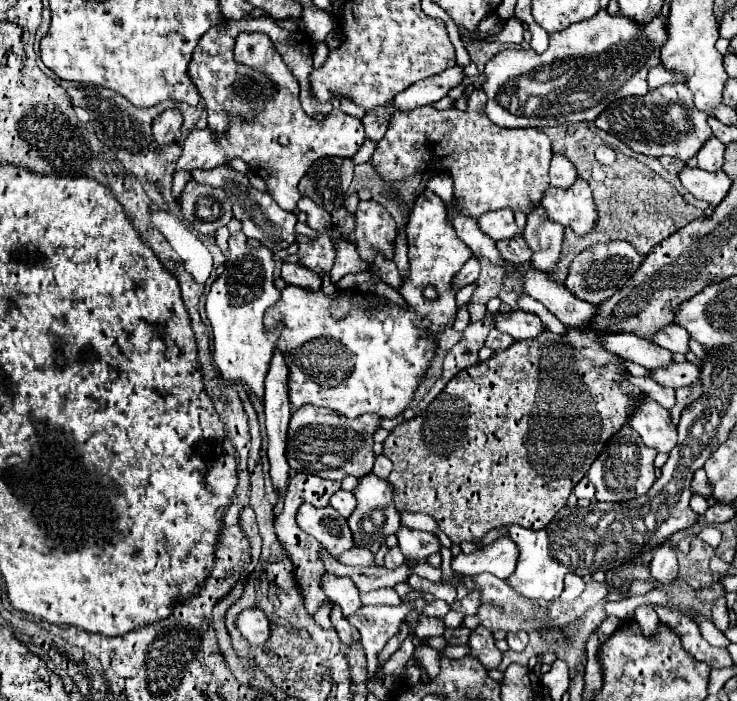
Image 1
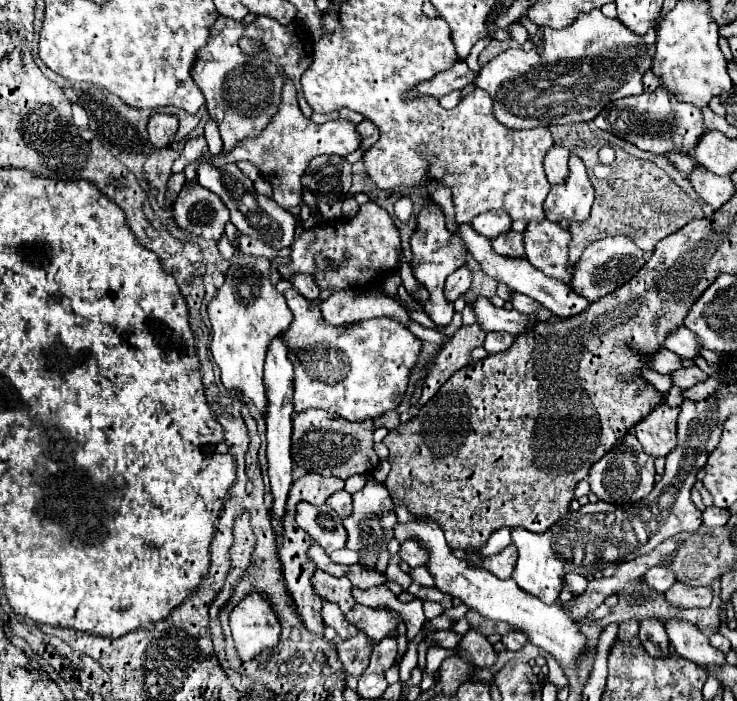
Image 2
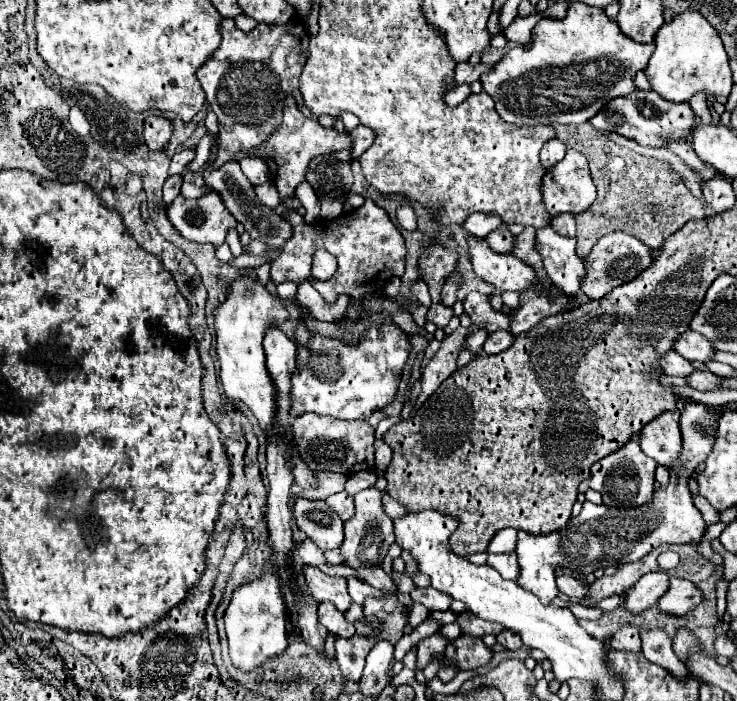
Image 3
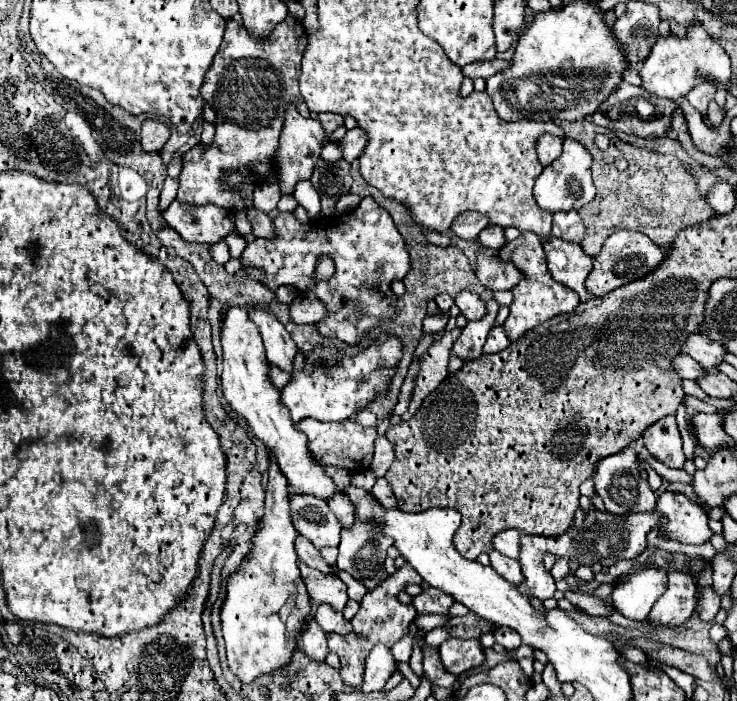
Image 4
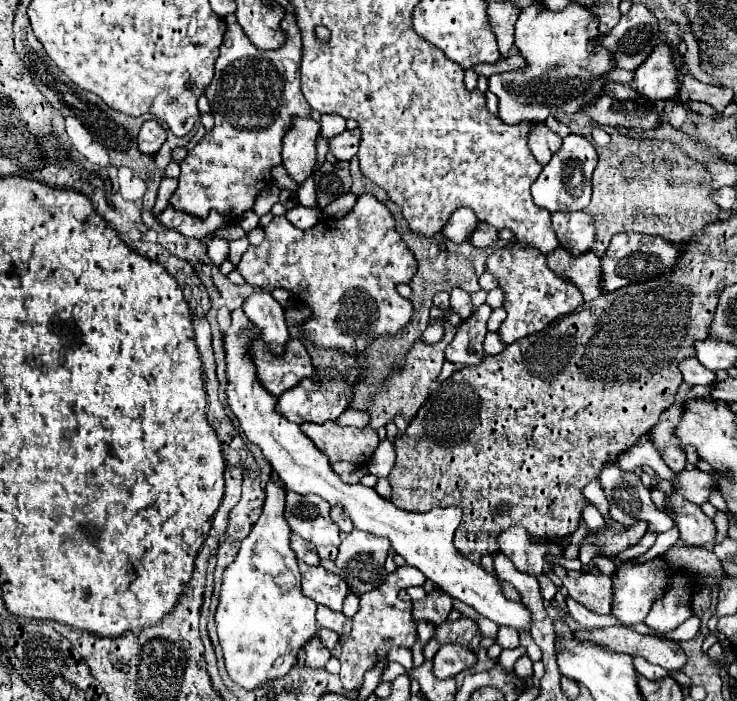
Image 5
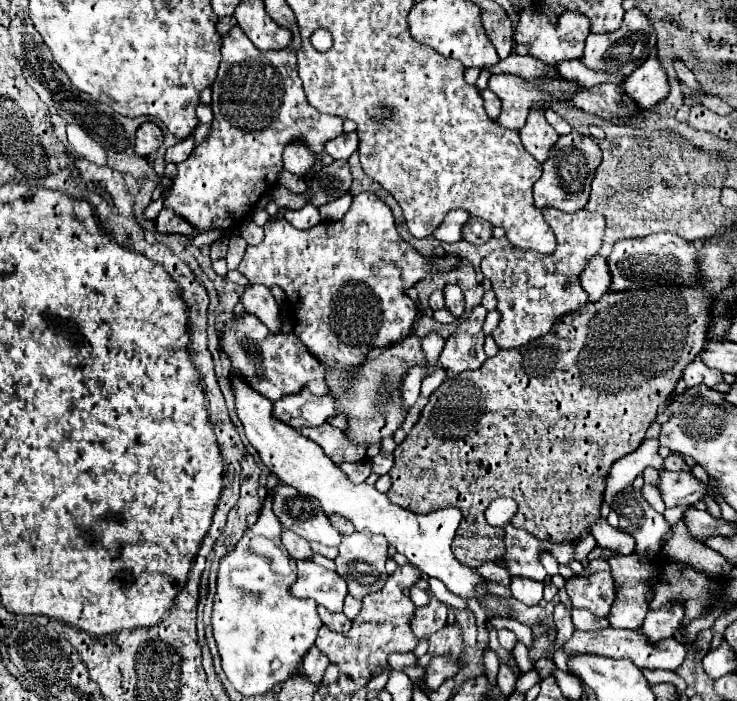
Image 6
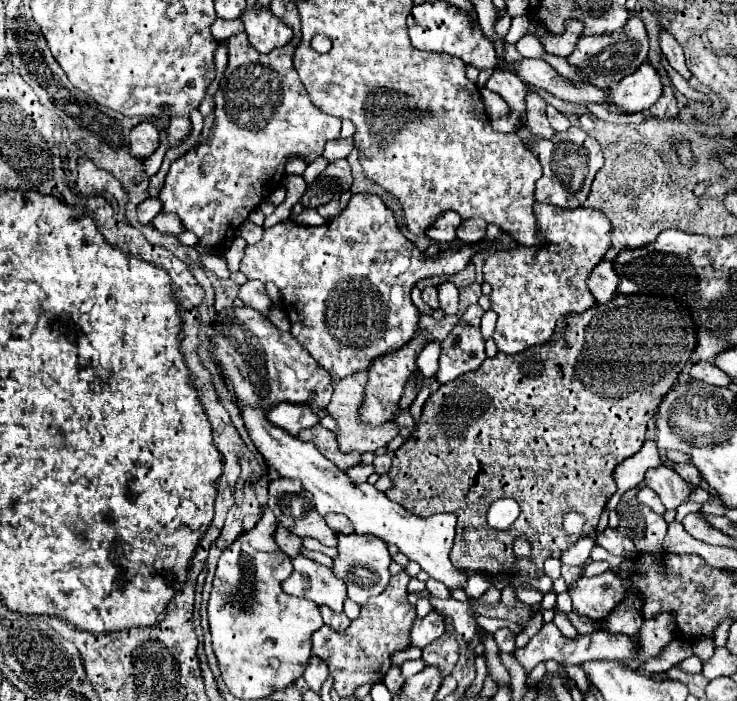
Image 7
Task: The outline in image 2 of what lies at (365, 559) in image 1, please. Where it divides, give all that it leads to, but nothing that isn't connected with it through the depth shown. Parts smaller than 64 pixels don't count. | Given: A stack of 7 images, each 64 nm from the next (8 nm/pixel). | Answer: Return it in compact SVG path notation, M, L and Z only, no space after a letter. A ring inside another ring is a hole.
M342 548L340 552L332 552L330 558L332 558L336 564L346 564L346 566L350 566L350 564L356 564L360 556L358 556L358 552L352 552L352 550Z

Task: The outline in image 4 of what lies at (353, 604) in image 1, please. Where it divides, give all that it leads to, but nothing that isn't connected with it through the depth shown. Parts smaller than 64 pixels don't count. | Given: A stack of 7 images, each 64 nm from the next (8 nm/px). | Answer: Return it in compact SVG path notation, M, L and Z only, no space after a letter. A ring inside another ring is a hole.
M304 562L300 564L302 580L306 584L308 596L316 604L330 604L334 610L344 610L348 594L346 594L346 584L336 576L336 574L324 574L320 570L314 570L306 566Z

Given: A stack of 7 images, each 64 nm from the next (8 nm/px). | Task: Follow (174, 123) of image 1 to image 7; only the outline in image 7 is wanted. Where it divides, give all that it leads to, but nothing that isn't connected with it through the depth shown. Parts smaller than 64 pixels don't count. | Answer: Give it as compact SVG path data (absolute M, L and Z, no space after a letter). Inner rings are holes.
M142 122L130 132L130 154L138 160L146 160L158 148L158 132L152 122Z

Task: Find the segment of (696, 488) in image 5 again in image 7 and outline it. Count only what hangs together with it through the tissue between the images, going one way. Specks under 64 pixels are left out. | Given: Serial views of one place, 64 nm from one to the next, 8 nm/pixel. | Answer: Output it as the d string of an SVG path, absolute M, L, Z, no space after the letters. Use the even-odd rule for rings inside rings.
M658 466L658 468L650 468L646 472L644 478L644 486L652 488L662 504L670 510L670 508L678 508L680 504L686 502L692 486L688 482L684 482L674 470L666 468L666 466Z

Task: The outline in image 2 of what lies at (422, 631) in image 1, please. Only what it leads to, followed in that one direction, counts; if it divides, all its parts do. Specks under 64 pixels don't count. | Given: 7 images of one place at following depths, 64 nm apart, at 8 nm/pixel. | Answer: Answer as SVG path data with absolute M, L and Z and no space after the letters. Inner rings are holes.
M417 634L414 640L408 644L406 655L404 655L399 664L399 677L400 681L404 684L410 679L413 668L418 665L417 645L422 640L424 640L424 636Z

